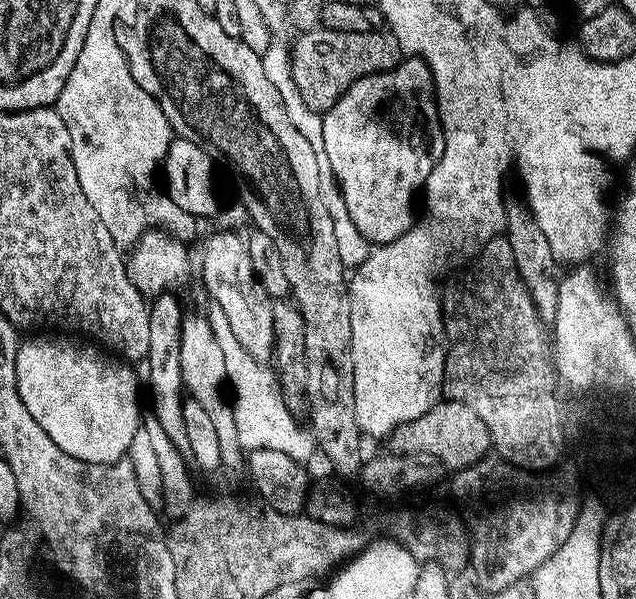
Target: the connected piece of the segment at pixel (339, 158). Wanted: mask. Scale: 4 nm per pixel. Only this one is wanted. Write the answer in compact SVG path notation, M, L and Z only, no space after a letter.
M404 58L399 64L394 67L390 68L387 72L377 72L376 74L372 74L371 76L365 76L364 78L360 78L356 83L346 91L342 97L336 102L336 106L332 106L325 112L325 114L321 117L322 120L322 148L320 144L320 152L321 155L324 157L325 163L328 165L328 172L335 176L338 179L338 188L342 191L342 204L346 207L346 212L350 215L350 220L354 224L358 224L358 232L360 235L363 236L366 240L371 240L369 243L371 245L377 246L379 244L390 244L396 238L400 238L404 235L407 230L410 228L411 224L415 223L416 216L414 216L414 195L419 195L420 189L425 185L426 180L432 174L432 170L442 161L442 155L444 154L444 142L446 139L444 138L444 134L442 133L442 119L438 117L438 101L434 95L434 76L430 73L430 67L426 65L425 60L421 58Z

